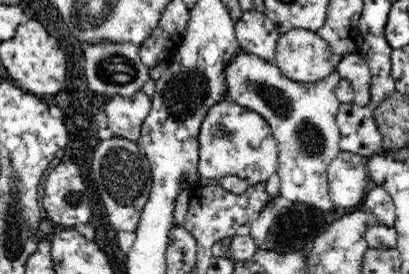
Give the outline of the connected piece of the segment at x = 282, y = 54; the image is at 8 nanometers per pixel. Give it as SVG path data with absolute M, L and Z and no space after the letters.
M294 28L280 34L274 63L294 82L318 82L335 71L333 51L317 32Z

